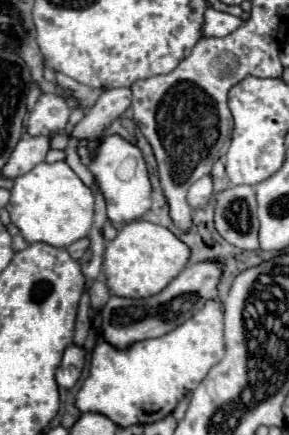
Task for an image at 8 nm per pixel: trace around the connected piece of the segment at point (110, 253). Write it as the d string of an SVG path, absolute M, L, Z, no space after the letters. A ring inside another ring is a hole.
M133 221L127 223L115 239L105 245L103 255L103 277L111 295L143 299L149 295L157 295L163 291L187 265L189 247L181 243L169 229L149 223L149 221Z

